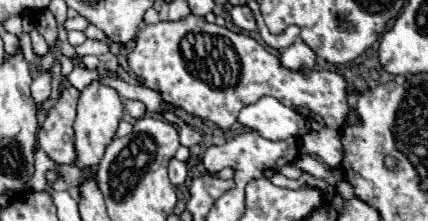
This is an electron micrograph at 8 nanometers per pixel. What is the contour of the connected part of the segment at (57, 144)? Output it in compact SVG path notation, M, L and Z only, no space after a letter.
M66 87L62 97L54 109L46 115L44 125L38 131L40 149L56 163L56 165L72 165L76 159L74 151L74 117L76 103L80 93L74 87Z

